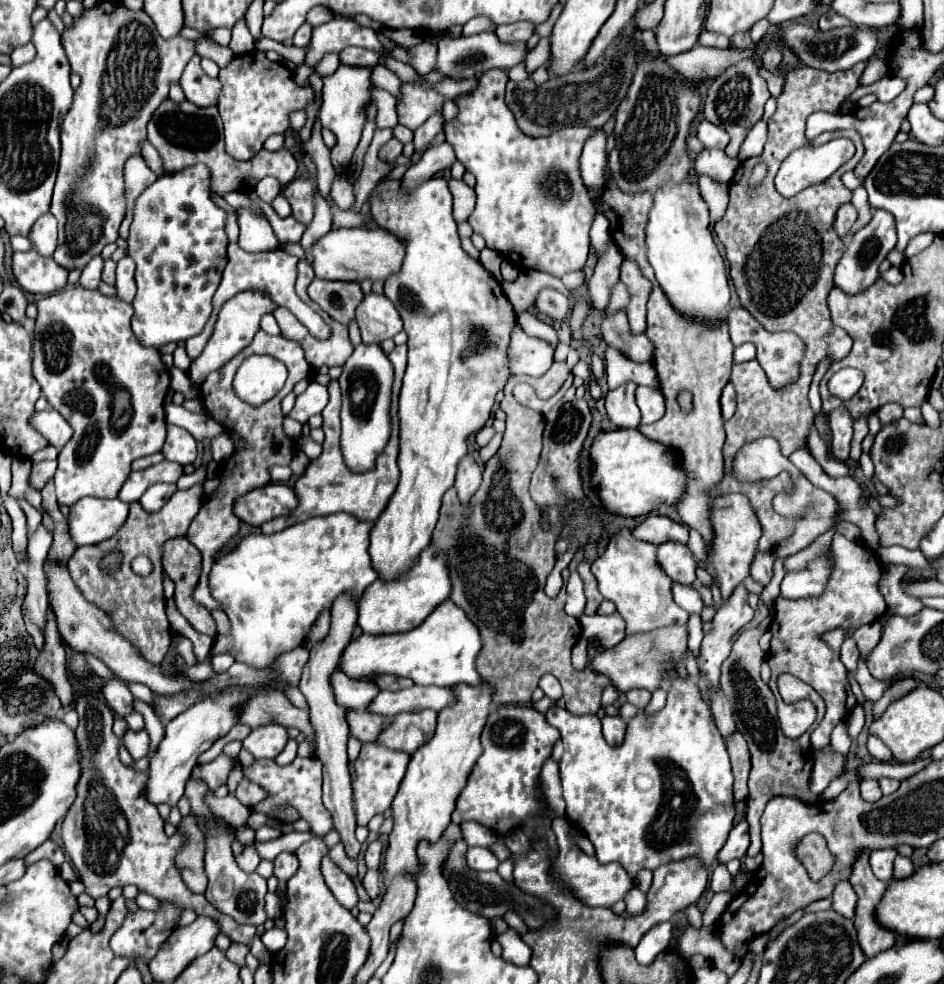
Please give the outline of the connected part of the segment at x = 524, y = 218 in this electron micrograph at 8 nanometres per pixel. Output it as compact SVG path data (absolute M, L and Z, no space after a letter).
M486 72L478 80L476 90L454 98L458 114L444 126L446 142L452 144L456 158L464 164L468 172L476 176L476 208L470 214L468 222L474 232L484 236L488 248L494 248L496 252L512 258L518 268L538 270L562 278L572 270L584 268L588 256L588 230L592 226L596 206L588 196L580 176L580 154L584 148L584 140L600 130L570 126L552 132L546 138L530 138L518 128L514 114L504 104L506 84L508 76L504 72Z

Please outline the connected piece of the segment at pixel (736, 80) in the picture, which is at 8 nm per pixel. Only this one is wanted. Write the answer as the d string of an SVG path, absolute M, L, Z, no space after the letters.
M742 60L736 66L728 68L722 76L718 76L708 92L706 92L706 100L702 106L702 114L706 120L710 120L712 124L718 124L722 130L726 130L730 134L730 142L726 146L726 154L730 158L736 158L740 144L744 142L746 134L750 132L752 124L756 124L762 114L764 114L764 104L770 98L770 92L766 88L764 78L760 78L758 74L758 66L754 60Z

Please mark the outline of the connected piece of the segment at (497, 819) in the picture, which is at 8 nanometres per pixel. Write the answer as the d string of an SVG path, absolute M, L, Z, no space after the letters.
M498 706L490 712L482 730L484 752L474 764L468 784L456 800L452 822L462 824L474 820L486 828L492 828L498 836L506 836L506 832L520 828L528 816L546 812L538 782L540 770L558 740L558 730L550 726L544 714L532 706Z

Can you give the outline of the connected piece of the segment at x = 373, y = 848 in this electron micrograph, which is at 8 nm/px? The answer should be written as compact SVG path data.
M374 840L374 842L368 844L366 854L364 854L364 860L366 860L368 870L376 870L378 872L380 870L380 864L382 864L382 844L380 844L380 840Z

